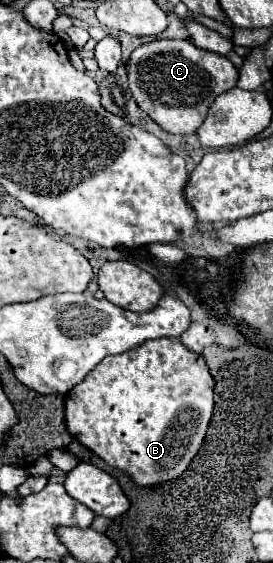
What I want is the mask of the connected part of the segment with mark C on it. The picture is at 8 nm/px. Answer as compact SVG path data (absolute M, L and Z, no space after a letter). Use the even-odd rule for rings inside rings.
M159 39L137 47L127 63L127 75L137 105L157 125L177 135L195 133L205 121L215 97L233 89L239 79L239 71L227 57L203 51L189 39Z

